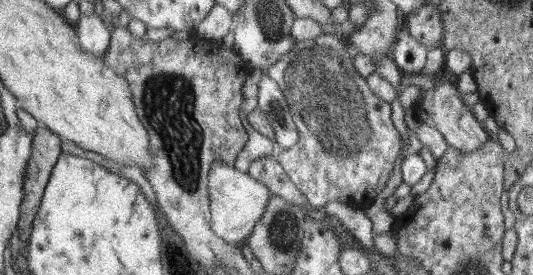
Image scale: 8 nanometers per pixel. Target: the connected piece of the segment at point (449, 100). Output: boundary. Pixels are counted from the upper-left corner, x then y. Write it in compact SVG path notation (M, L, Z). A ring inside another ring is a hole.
M446 75L433 78L435 82L439 80L439 85L435 88L430 87L431 90L425 90L421 101L413 106L414 116L439 130L447 141L448 147L470 153L485 144L491 135L484 128L484 124L476 119L471 107L463 103L461 93L457 91L455 82L451 78L446 78Z

